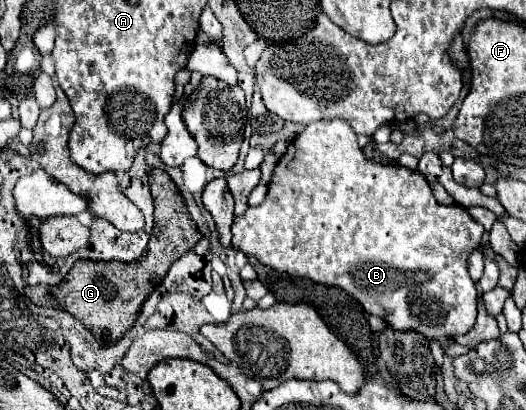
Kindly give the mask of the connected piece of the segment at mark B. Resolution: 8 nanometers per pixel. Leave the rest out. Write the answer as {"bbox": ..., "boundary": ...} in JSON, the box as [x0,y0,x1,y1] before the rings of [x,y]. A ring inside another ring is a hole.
{"bbox":[231,119,485,343],"boundary":[[[343,119],[311,123],[289,143],[287,153],[277,163],[267,185],[265,201],[235,217],[231,245],[279,273],[341,287],[357,299],[369,315],[381,317],[395,331],[417,331],[439,343],[445,341],[445,337],[463,335],[475,325],[479,299],[467,271],[467,259],[481,243],[485,231],[483,225],[471,219],[465,207],[477,205],[481,191],[455,183],[449,167],[445,167],[435,153],[421,157],[419,171],[367,161],[357,143],[357,135]],[[427,181],[439,181],[447,193],[455,197],[455,205],[447,207],[437,203]]]}

